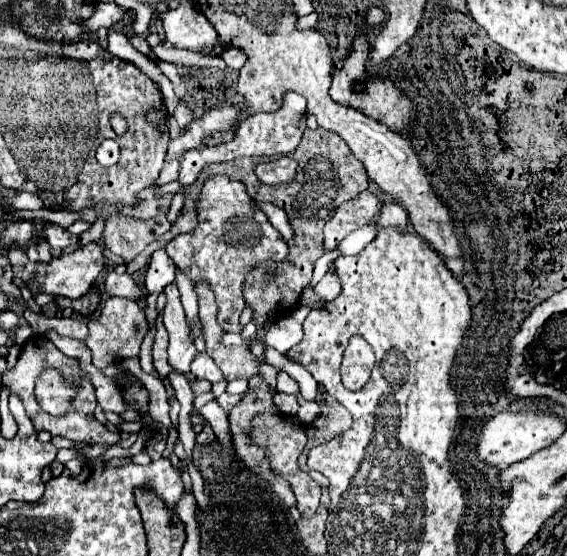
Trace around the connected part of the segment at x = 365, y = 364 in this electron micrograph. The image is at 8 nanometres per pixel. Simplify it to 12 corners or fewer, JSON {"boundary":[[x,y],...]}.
{"boundary":[[352,338],[342,360],[344,386],[360,390],[376,358]]}

